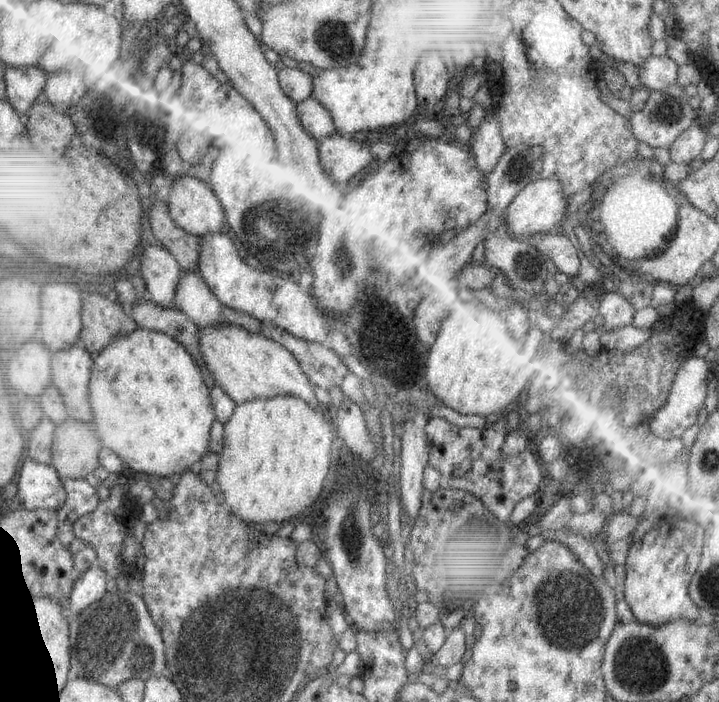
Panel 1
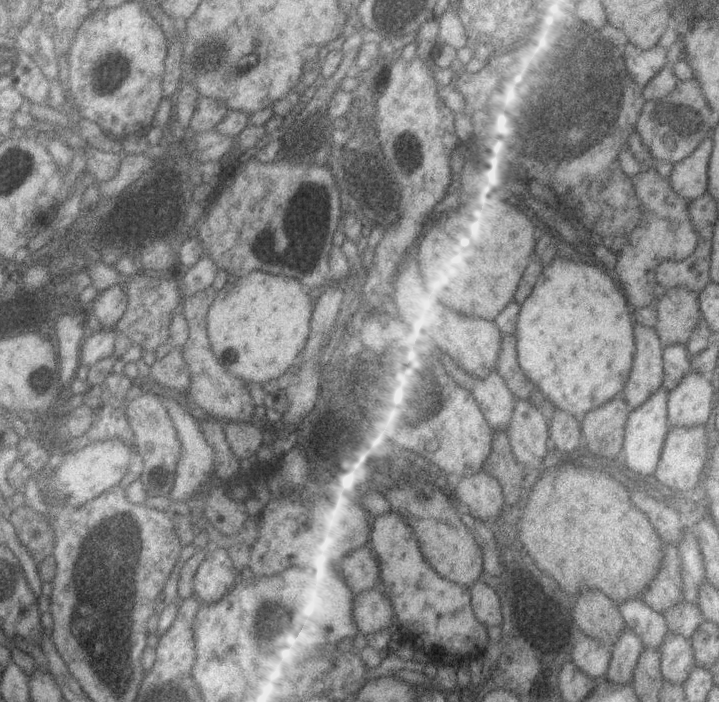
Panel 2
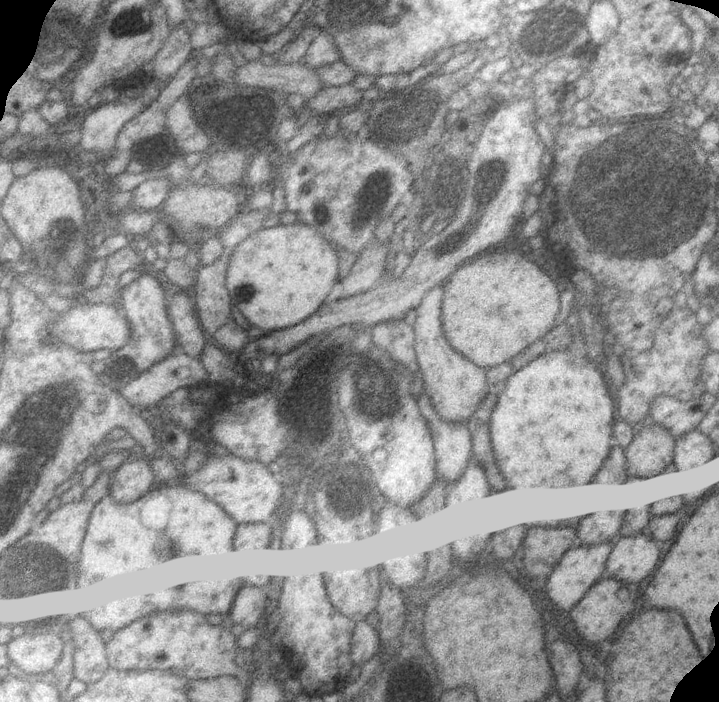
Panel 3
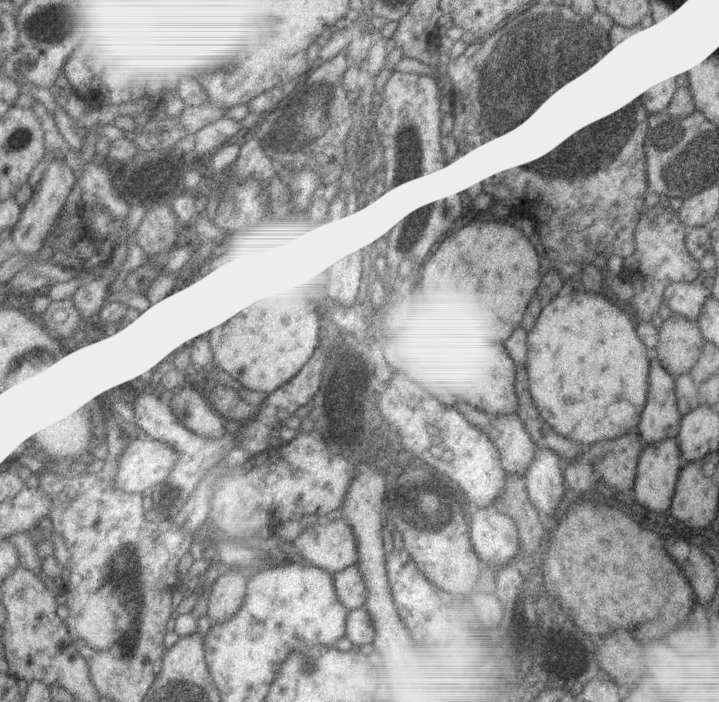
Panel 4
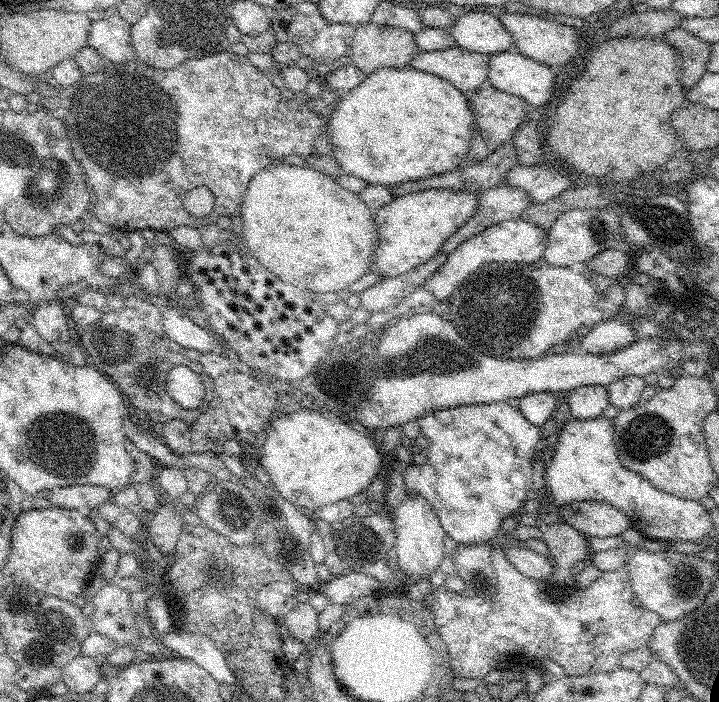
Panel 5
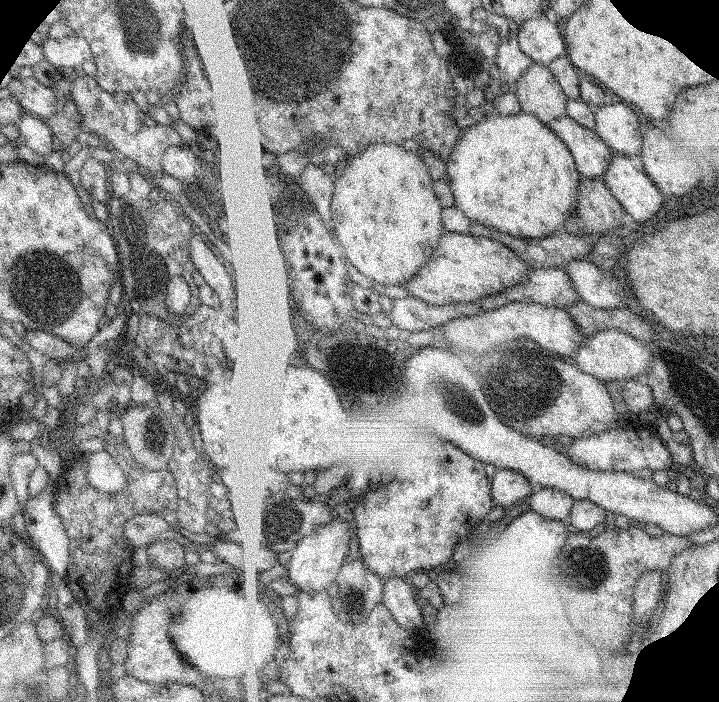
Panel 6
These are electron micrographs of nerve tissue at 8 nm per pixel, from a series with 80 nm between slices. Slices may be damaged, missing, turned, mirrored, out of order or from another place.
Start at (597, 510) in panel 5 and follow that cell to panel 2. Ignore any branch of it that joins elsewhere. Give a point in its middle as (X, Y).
(212, 581)

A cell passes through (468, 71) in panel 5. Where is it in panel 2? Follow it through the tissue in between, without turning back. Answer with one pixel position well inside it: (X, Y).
(645, 378)

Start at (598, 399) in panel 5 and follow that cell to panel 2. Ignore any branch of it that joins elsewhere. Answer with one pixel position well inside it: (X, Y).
(360, 571)

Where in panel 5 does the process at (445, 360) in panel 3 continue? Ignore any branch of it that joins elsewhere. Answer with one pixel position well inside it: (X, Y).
(413, 228)

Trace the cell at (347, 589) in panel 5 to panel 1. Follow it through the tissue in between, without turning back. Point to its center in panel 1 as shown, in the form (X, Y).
(561, 248)

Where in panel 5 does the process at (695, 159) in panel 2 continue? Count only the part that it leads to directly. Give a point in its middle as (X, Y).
(250, 19)

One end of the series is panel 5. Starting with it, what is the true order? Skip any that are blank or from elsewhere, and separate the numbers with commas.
5, 6, 1, 4, 3, 2

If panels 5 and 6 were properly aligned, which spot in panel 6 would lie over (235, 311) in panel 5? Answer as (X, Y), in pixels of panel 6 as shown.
(292, 254)

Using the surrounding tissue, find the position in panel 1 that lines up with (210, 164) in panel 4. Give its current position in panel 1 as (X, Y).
(543, 489)

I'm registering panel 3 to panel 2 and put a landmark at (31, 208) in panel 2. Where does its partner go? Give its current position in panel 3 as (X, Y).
(128, 64)

